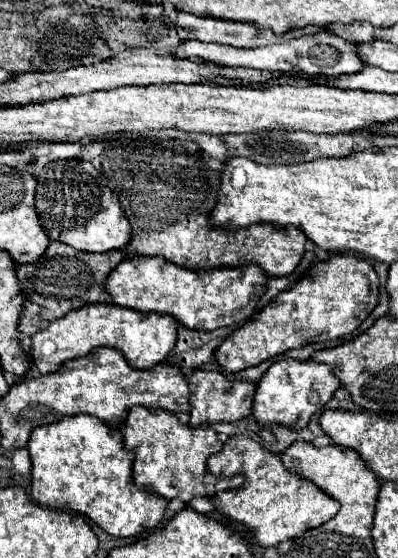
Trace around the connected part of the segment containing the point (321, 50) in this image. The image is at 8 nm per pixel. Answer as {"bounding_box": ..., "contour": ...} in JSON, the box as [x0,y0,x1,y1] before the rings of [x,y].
{"bounding_box":[175,31,365,75],"contour":[[[319,31],[315,35],[305,35],[291,39],[281,45],[267,45],[259,49],[235,49],[229,45],[203,43],[203,41],[181,41],[175,49],[175,59],[183,57],[201,57],[217,67],[251,67],[271,73],[309,73],[309,75],[343,75],[343,73],[359,73],[365,63],[359,57],[359,43],[343,39],[331,31]]]}

